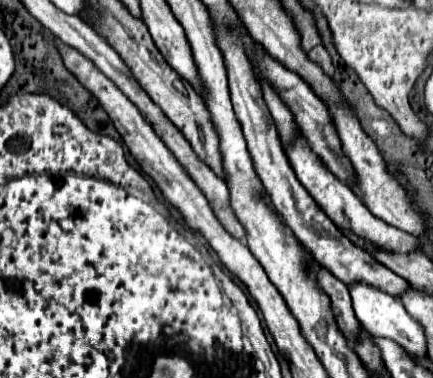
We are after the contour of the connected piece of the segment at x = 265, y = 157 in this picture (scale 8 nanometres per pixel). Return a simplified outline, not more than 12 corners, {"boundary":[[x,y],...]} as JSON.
{"boundary":[[216,28],[236,120],[274,210],[338,280],[406,280],[346,240],[298,182],[240,38]]}

